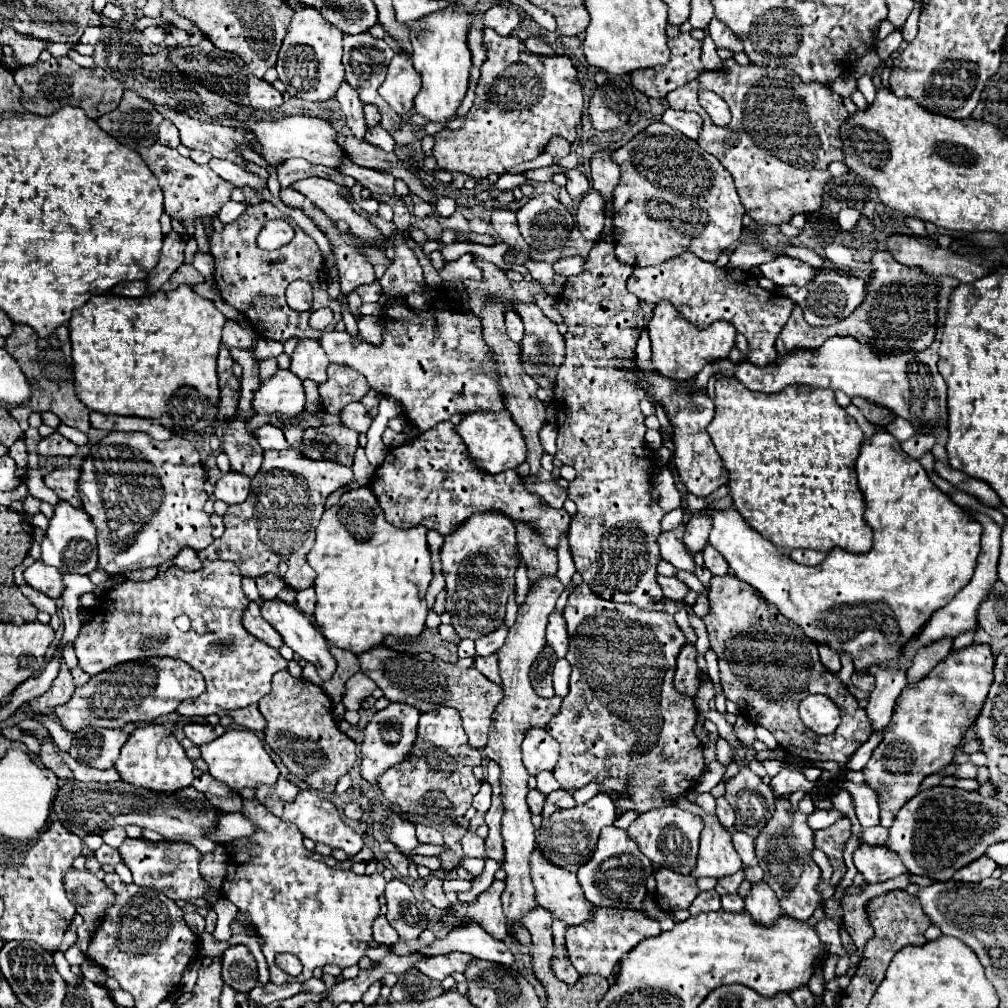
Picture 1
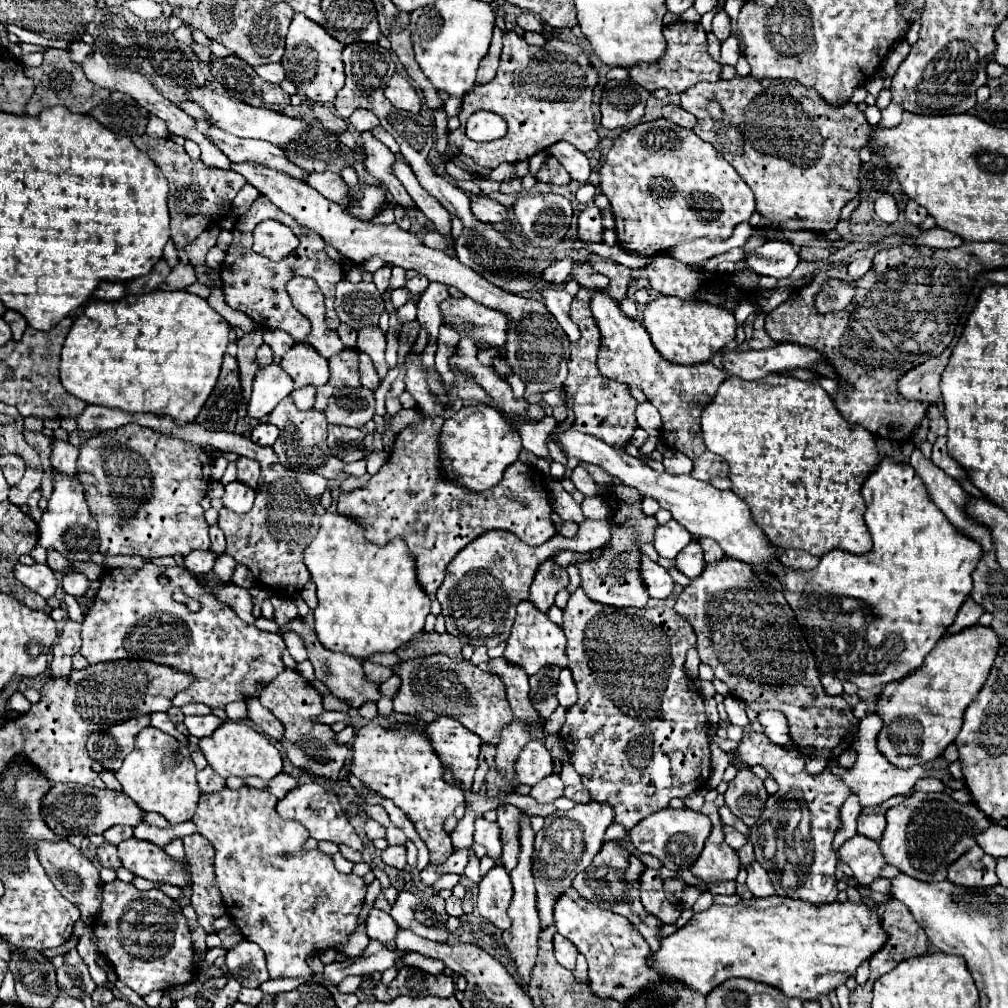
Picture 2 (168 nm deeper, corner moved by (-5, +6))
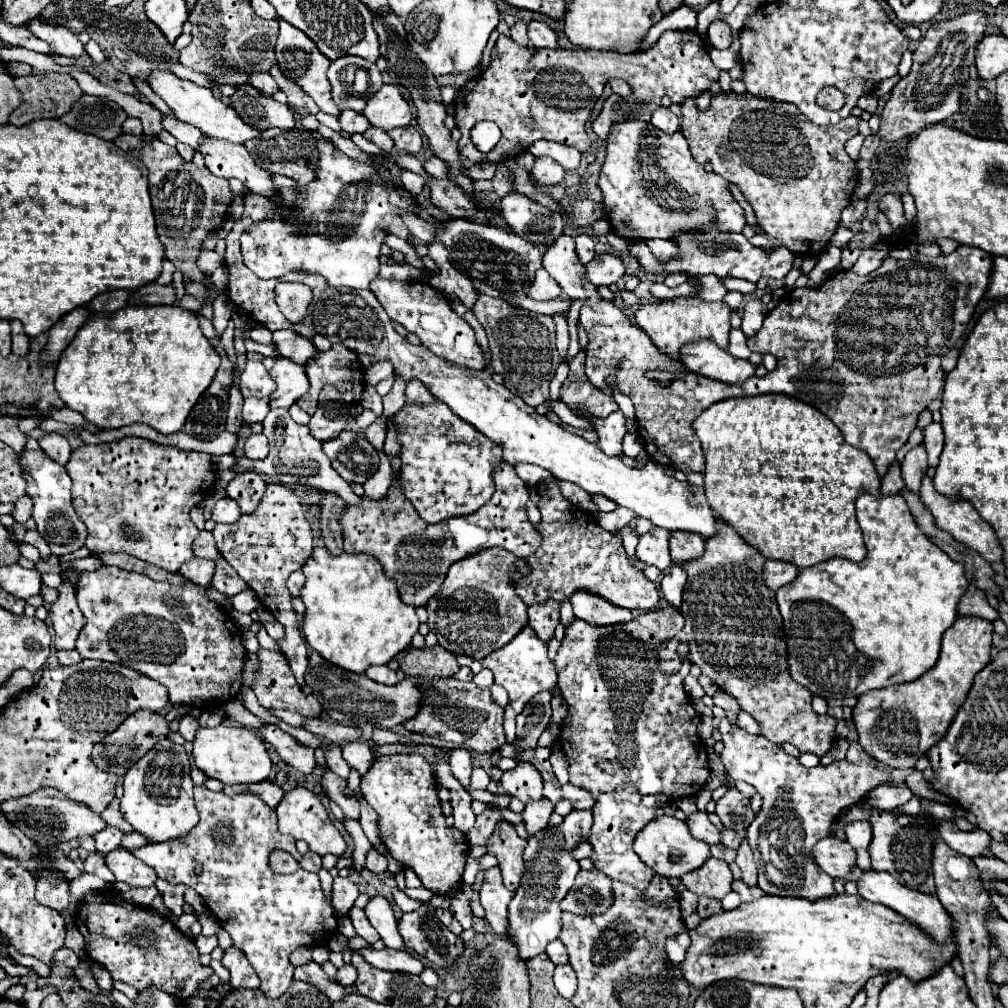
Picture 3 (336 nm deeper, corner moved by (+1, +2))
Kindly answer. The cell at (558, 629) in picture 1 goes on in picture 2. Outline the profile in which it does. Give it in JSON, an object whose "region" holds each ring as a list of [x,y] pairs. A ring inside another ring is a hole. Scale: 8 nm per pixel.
{"region":[[[520,602],[518,614],[516,614],[516,620],[514,620],[514,626],[512,626],[512,634],[510,634],[506,650],[502,654],[504,660],[508,664],[524,668],[524,672],[528,676],[534,676],[544,666],[566,668],[568,658],[566,658],[564,648],[566,648],[566,638],[564,638],[562,628],[558,624],[554,624],[546,614],[540,614],[530,602]]]}

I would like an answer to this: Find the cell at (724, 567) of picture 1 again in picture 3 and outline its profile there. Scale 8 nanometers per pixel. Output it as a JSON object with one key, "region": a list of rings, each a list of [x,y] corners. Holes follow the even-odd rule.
{"region":[[[672,532],[674,538],[670,542],[670,554],[674,562],[690,562],[696,558],[702,558],[704,554],[704,538],[698,538],[696,534],[682,534]]]}

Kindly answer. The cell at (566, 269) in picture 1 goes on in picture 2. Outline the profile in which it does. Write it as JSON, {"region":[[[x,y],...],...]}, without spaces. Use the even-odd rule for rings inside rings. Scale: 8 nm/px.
{"region":[[[564,258],[564,260],[558,260],[558,262],[550,264],[550,266],[544,270],[542,278],[544,278],[548,284],[556,284],[556,286],[558,286],[558,284],[564,284],[564,282],[568,280],[572,268],[574,268],[574,262],[568,260],[568,258]]]}

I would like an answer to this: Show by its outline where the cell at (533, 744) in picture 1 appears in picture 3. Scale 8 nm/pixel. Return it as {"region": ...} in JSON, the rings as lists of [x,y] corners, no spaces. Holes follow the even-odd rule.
{"region":[[[520,760],[516,768],[504,772],[500,784],[510,796],[520,798],[524,804],[542,798],[542,776],[530,762],[524,760]]]}

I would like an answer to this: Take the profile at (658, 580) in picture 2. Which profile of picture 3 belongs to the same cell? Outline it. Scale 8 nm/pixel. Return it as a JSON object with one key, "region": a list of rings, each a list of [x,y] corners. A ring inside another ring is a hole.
{"region":[[[558,480],[544,482],[548,490],[538,502],[542,522],[536,526],[542,534],[542,546],[526,558],[526,562],[532,566],[532,574],[514,576],[518,596],[530,606],[534,602],[546,602],[548,598],[560,602],[564,598],[570,598],[574,590],[590,590],[592,594],[598,594],[608,602],[614,602],[616,606],[626,606],[630,610],[656,608],[660,602],[658,586],[648,580],[642,570],[634,568],[628,562],[622,542],[614,534],[602,530],[602,526],[594,522],[592,514],[574,508],[562,496]]]}

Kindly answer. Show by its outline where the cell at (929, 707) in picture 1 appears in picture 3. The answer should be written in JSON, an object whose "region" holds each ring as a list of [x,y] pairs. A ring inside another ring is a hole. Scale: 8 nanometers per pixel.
{"region":[[[958,616],[944,632],[942,650],[932,670],[912,682],[862,694],[854,706],[854,722],[862,748],[890,768],[912,768],[920,756],[944,738],[970,692],[974,676],[990,662],[992,632],[994,626],[990,620]]]}

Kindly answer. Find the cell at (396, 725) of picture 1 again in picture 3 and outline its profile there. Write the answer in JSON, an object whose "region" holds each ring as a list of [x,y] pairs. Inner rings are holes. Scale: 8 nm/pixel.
{"region":[[[398,754],[398,756],[380,756],[374,758],[370,770],[362,776],[362,794],[366,802],[378,812],[378,824],[380,824],[380,838],[404,868],[412,868],[418,878],[422,880],[422,886],[432,890],[434,894],[442,896],[454,896],[464,872],[464,860],[466,860],[466,836],[456,830],[448,828],[444,822],[442,806],[436,792],[436,776],[431,766],[423,756],[414,754]]]}

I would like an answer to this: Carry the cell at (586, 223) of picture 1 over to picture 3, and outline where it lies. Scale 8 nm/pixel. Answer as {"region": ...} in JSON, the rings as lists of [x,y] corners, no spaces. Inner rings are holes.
{"region":[[[578,234],[576,236],[576,252],[580,256],[580,260],[584,264],[588,264],[594,256],[596,256],[596,244],[594,244],[594,238],[586,236],[586,234]]]}

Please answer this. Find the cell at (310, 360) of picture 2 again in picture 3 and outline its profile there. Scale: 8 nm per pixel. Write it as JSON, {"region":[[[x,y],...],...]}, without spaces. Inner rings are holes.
{"region":[[[278,358],[270,370],[270,376],[276,380],[276,392],[270,398],[272,408],[290,408],[310,390],[310,380],[304,366],[288,358]]]}

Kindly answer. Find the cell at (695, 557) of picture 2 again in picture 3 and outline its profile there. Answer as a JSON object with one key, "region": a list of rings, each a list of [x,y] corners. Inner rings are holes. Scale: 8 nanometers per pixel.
{"region":[[[672,564],[670,570],[664,574],[662,582],[660,582],[660,592],[662,596],[674,606],[678,608],[682,602],[682,594],[684,594],[684,586],[686,586],[686,570],[682,564]]]}

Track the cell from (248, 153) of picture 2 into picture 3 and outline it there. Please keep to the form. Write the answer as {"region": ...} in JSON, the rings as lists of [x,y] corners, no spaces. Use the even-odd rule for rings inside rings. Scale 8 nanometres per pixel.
{"region":[[[164,116],[162,124],[164,124],[164,128],[166,128],[178,142],[184,142],[184,144],[192,146],[194,150],[200,148],[202,140],[206,140],[206,136],[204,136],[196,126],[190,126],[190,124],[186,124],[186,122],[180,122],[180,120],[174,118],[174,116]]]}

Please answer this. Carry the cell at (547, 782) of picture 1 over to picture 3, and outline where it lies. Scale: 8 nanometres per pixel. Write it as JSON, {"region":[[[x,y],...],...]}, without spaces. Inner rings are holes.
{"region":[[[540,798],[540,800],[528,802],[524,806],[524,810],[522,810],[522,818],[524,818],[524,824],[526,824],[528,834],[532,836],[538,830],[546,828],[552,812],[554,812],[554,804],[548,798]]]}

